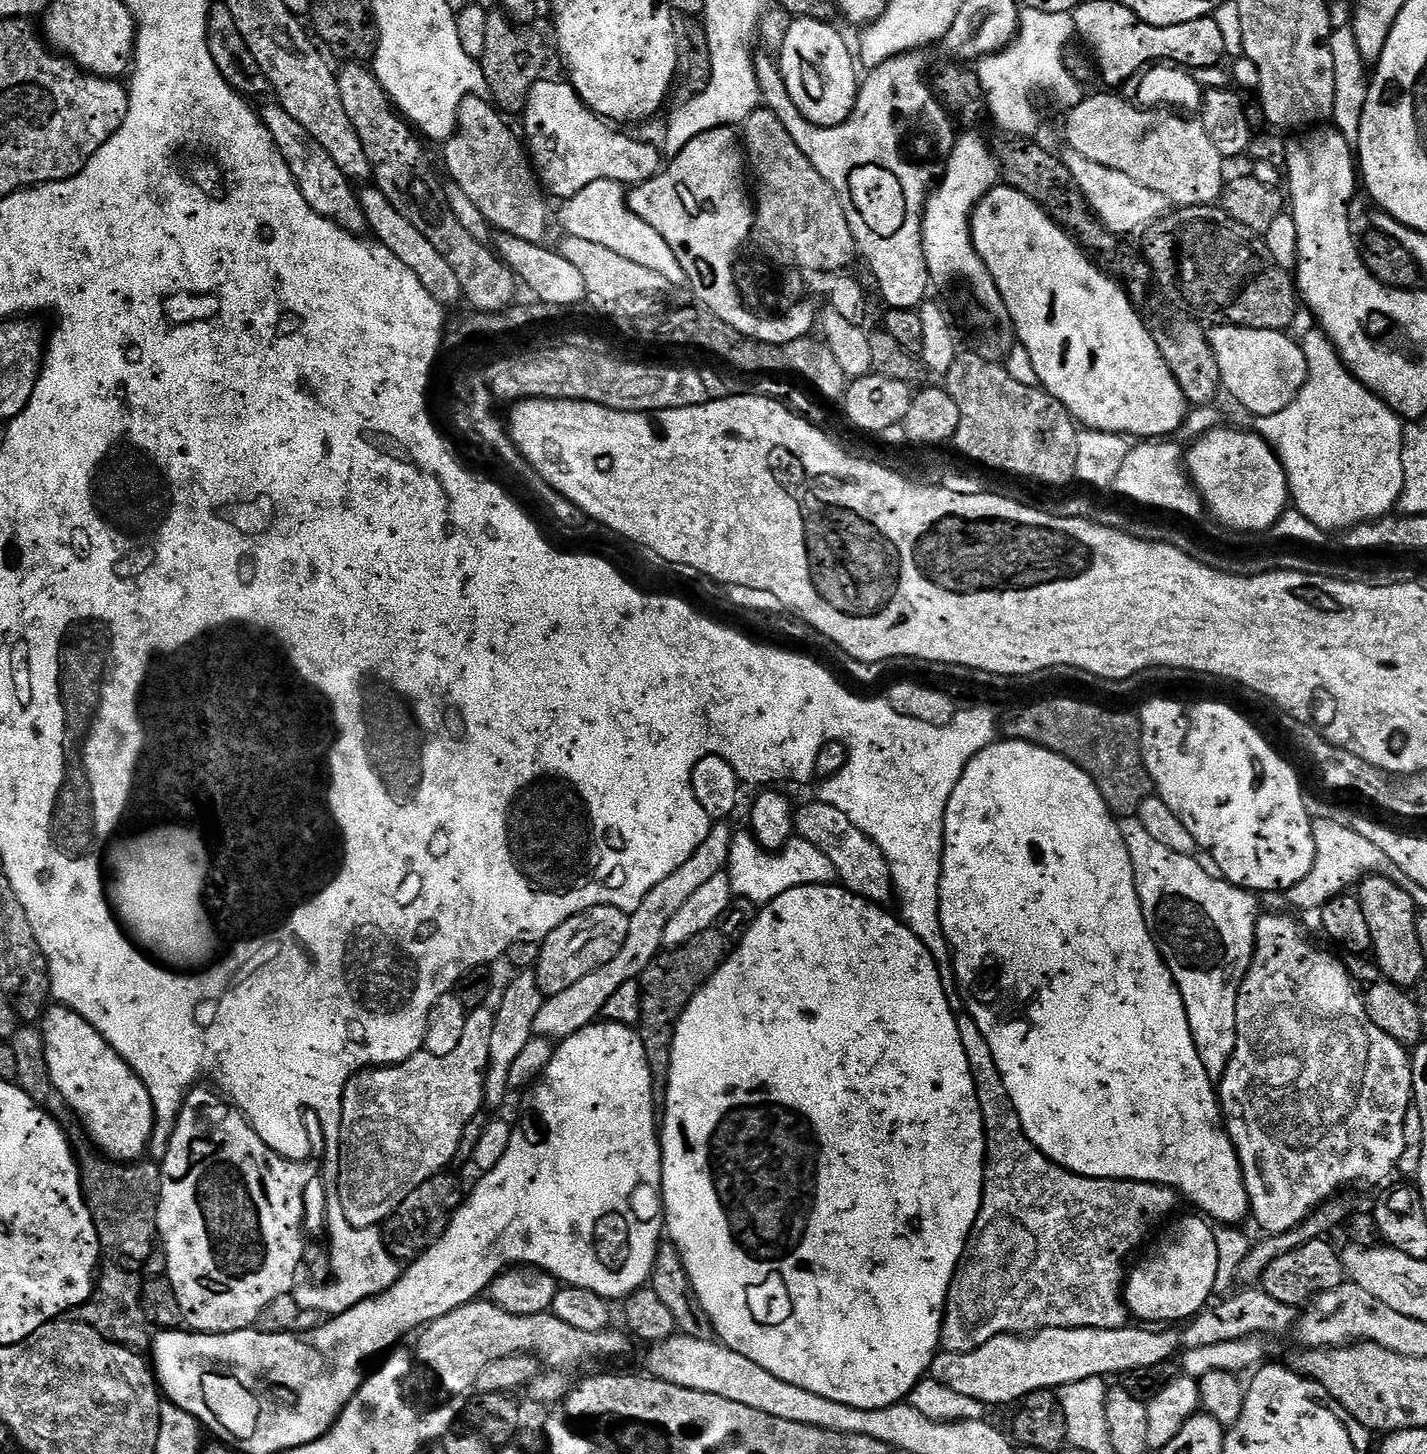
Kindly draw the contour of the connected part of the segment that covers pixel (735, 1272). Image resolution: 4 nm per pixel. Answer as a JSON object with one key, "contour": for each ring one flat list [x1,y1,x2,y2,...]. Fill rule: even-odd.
{"contour":[[815,884,786,890,786,894,763,905,756,913,755,922,742,937,740,952,732,959,732,964,728,964,728,968,724,968,724,972,720,972,720,976,716,976,716,980,708,984,708,992,704,992,704,996,700,996,700,1000,696,1000,696,1004,688,1008,688,1016,684,1016,684,1024,680,1024,680,1036,676,1036,676,1064,672,1064,672,1082,662,1092,662,1127,658,1132,666,1236,680,1252,695,1299,703,1315,708,1317,719,1343,725,1344,731,1352,742,1354,742,1358,750,1358,750,1362,758,1362,758,1366,762,1366,762,1370,770,1370,774,1378,782,1378,792,1386,802,1386,802,1390,810,1390,810,1394,822,1394,822,1398,830,1398,830,1402,842,1402,842,1406,854,1406,858,1410,878,1410,907,1401,914,1386,918,1386,920,1381,929,1375,932,1360,940,1348,940,1323,944,1320,944,1303,948,1297,950,1282,960,1259,964,1257,968,1236,972,1233,982,1206,984,1155,988,1149,984,1137,984,1119,976,1093,976,1079,972,1077,972,1067,966,1058,966,1050,962,1050,962,1038,956,1025,957,1013,952,1012,948,992,944,989,945,977,938,974,938,966,934,966,930,950,922,946,920,939,904,925,903,920,884,911,888,910,879,904,863,900,843,886,832,884]]}

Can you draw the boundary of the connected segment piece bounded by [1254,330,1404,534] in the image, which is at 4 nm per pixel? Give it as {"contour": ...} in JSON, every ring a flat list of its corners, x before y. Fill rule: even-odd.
{"contour":[[1319,330,1306,333,1304,340,1302,339,1302,347,1306,354,1306,362,1308,363,1308,377,1298,394,1298,398,1294,398,1294,402,1290,402,1290,406,1286,406,1286,410,1278,410,1278,414,1255,417,1254,423,1256,425,1254,425,1254,431,1257,436,1261,436,1273,451,1276,452,1276,457,1284,467,1284,473,1288,479,1290,500,1294,505,1295,511,1306,514,1306,518,1310,518,1310,522,1314,522,1314,526,1324,529,1329,534,1335,534,1336,531,1339,533,1341,530,1353,528,1358,524,1387,517,1393,511,1391,508,1395,509,1399,505,1402,486,1404,485,1404,475,1402,474,1404,424,1401,417,1397,416,1396,411,1384,400,1380,399,1380,397,1374,395,1367,386,1354,379,1352,371,1344,365,1336,347,1328,341,1327,334]]}

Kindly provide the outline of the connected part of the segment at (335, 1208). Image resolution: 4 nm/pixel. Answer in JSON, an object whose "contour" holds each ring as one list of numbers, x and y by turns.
{"contour":[[339,1199,327,1201,325,1214,326,1234,330,1236,330,1268,334,1274,334,1284,344,1296,348,1296,349,1305,360,1304,381,1296,402,1275,402,1264,388,1253,384,1240,376,1228,352,1227,342,1214]]}

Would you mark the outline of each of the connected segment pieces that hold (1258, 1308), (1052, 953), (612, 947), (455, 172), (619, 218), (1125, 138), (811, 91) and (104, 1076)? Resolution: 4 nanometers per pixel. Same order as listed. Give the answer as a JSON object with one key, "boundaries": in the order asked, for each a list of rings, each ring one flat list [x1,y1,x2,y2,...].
{"boundaries":[[[1263,1290,1244,1291,1248,1292,1240,1292,1237,1296,1222,1301,1221,1304,1213,1303,1211,1306,1205,1307,1199,1316,1194,1316,1187,1321,1185,1328,1188,1329,1183,1329,1182,1332,1183,1347,1190,1349,1214,1346,1215,1343,1248,1337,1269,1338,1268,1336,1276,1336,1279,1332,1286,1331,1288,1327,1289,1331,1297,1323,1298,1316,1293,1305,1278,1302,1274,1298,1270,1298,1270,1294,1266,1294]],[[1005,739,1004,744,993,742,988,748,982,749,965,766,965,772,961,780,954,787,950,795,950,802,946,806,944,815,944,853,942,854,942,874,940,875,940,925,944,931,944,937,948,939,948,946,952,953,952,967,954,977,960,983,960,992,968,999,967,1015,974,1018,974,1022,988,1037,990,1054,994,1054,994,1062,998,1066,998,1074,1002,1074,1002,1082,1006,1086,1006,1094,1010,1094,1010,1102,1016,1111,1016,1117,1020,1120,1020,1128,1026,1134,1028,1141,1037,1148,1046,1159,1053,1160,1060,1168,1073,1172,1086,1178,1095,1180,1137,1180,1147,1184,1162,1184,1174,1189,1181,1197,1184,1196,1193,1204,1197,1213,1203,1214,1209,1221,1220,1226,1236,1226,1239,1220,1248,1220,1250,1205,1248,1192,1244,1189,1244,1172,1240,1169,1240,1155,1232,1145,1228,1136,1227,1127,1222,1119,1222,1109,1218,1099,1217,1089,1214,1087,1213,1077,1206,1074,1206,1066,1202,1066,1202,1058,1198,1058,1196,1043,1190,1030,1190,1022,1186,1014,1184,999,1180,988,1174,982,1150,930,1146,926,1146,918,1142,914,1138,890,1135,889,1134,867,1131,865,1130,852,1126,848,1120,833,1120,825,1107,802,1102,798,1098,786,1083,772,1074,762,1062,758,1045,748,1039,748,1033,744,1027,744,1021,740]],[[589,906,585,912,569,915,558,930,544,937,539,945,540,957,536,960,534,971,536,981,545,997,562,994,574,982,586,978,595,968,606,966,622,950,630,930,629,913,606,906]],[[483,95,464,99,458,110,456,133,443,141,447,179,457,184,466,198,470,198,497,233,522,238,531,244,544,244,544,235,548,232,549,201,521,137,517,133,516,137,508,129,503,120,505,117,484,99]],[[599,179,578,191,560,208,558,218,567,235,595,242,638,266,646,266,648,270,666,278,671,287,683,287,687,283,685,271,666,240,628,208,627,193,623,185,613,180]],[[1091,96,1081,100,1067,113,1068,125,1064,128,1067,147,1090,158,1090,162,1110,166,1110,170,1119,170,1121,174,1134,178,1134,182,1139,182,1141,186,1158,190,1158,194,1162,194,1169,205,1198,208,1215,205,1221,199,1226,183,1226,160,1218,154,1214,142,1210,142,1210,134,1206,134,1199,119,1185,118,1168,110,1145,110,1135,103,1127,104,1116,96]],[[801,16,791,21,780,44,780,79,784,81,792,105,800,115,819,128,838,126,850,118,856,105,858,64,844,36,828,20]],[[52,1006,43,1013,44,1057,61,1101,72,1107,88,1136,107,1159,136,1162,149,1151,156,1111,136,1071,72,1008]]]}

